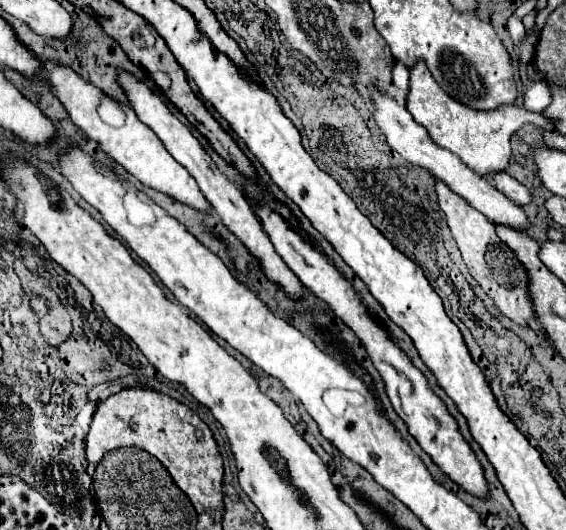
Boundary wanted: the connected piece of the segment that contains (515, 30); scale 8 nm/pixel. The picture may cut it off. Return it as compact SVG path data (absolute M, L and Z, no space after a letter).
M511 16L511 18L509 18L509 22L507 22L507 28L509 28L509 34L511 34L513 44L515 44L515 46L519 46L519 44L523 42L523 38L525 38L523 22L521 22L521 20L517 20L515 16Z

